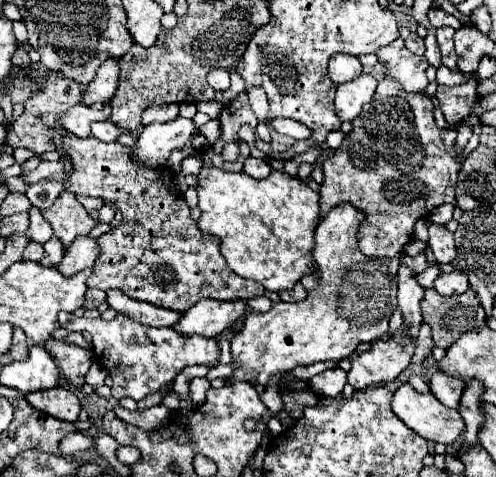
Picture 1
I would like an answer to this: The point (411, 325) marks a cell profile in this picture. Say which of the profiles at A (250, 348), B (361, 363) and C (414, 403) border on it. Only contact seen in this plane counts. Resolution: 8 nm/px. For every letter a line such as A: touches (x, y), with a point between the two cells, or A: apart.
A: touches (397, 284)
B: touches (402, 343)
C: apart

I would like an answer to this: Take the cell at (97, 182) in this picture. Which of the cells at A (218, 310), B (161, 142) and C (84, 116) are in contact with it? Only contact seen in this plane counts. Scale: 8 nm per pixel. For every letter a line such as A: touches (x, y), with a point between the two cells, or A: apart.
A: touches (215, 299)
B: touches (143, 166)
C: touches (79, 136)

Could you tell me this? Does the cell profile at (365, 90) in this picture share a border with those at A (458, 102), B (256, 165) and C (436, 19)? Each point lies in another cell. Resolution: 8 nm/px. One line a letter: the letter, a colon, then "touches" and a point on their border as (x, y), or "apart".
A: apart
B: apart
C: apart

